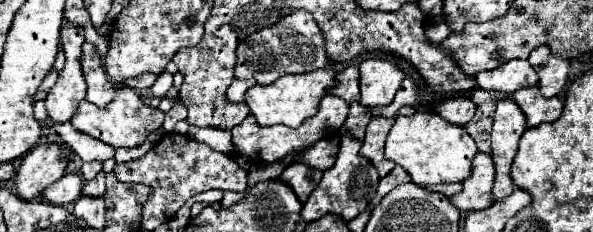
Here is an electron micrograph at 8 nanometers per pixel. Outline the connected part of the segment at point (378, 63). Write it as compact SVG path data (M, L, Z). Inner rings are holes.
M368 57L360 63L360 91L366 107L388 105L404 79L402 69L386 57Z

